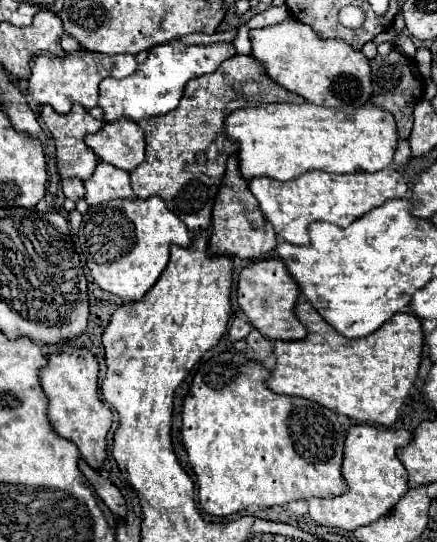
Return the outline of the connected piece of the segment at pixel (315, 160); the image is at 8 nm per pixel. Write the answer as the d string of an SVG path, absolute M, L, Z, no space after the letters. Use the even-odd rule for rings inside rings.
M312 102L300 106L294 104L260 104L258 108L240 108L234 110L224 120L224 136L238 144L238 162L240 172L246 180L256 176L268 176L276 180L294 180L312 170L334 172L334 174L354 174L354 172L378 172L392 164L396 150L396 122L390 112L376 106L360 108L326 108Z

